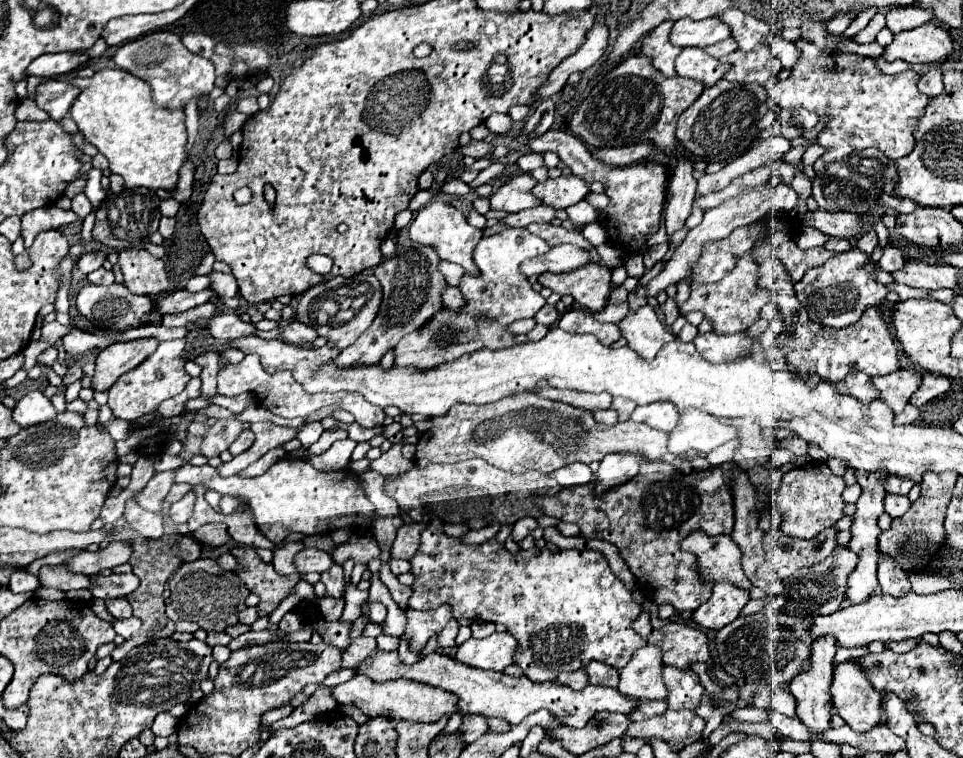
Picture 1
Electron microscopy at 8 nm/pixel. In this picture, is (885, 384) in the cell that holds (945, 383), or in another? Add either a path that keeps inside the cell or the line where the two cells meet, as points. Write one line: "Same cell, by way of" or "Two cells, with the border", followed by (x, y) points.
Two cells, with the border (909, 403), (911, 396), (913, 396), (913, 394), (921, 387), (923, 379), (922, 372)

